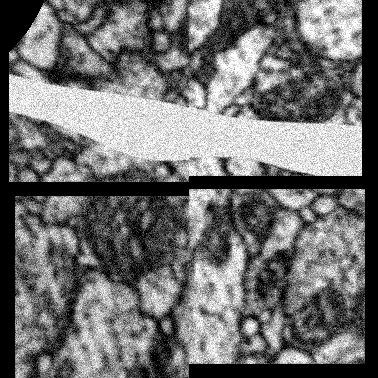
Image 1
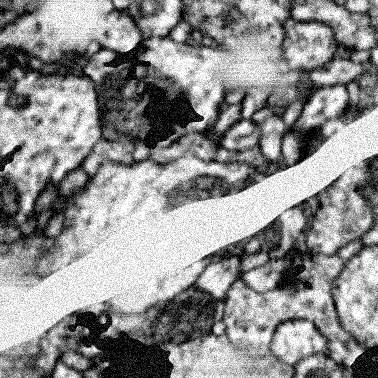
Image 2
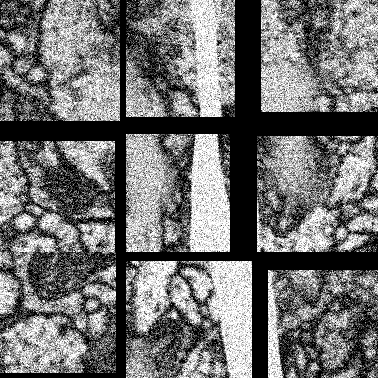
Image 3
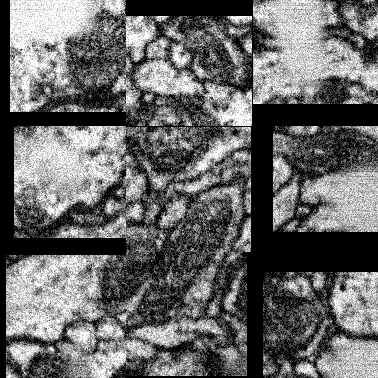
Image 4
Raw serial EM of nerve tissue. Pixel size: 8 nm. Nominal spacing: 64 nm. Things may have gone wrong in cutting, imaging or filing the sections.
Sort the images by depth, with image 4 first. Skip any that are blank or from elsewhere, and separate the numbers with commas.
4, 1, 3, 2

